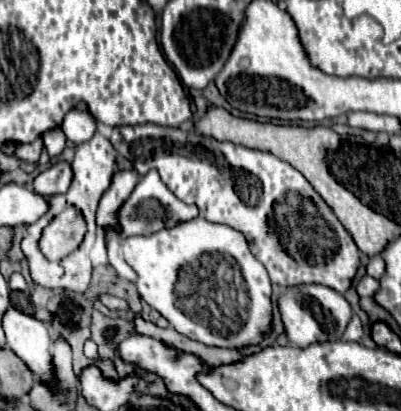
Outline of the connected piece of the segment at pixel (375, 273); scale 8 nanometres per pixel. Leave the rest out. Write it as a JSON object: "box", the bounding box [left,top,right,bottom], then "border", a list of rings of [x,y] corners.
{"box":[367,255,385,279],"border":[[[381,255],[371,257],[371,261],[369,261],[369,265],[367,265],[367,273],[369,273],[371,277],[375,277],[375,279],[383,277],[383,273],[385,273],[385,259],[383,259]]]}

